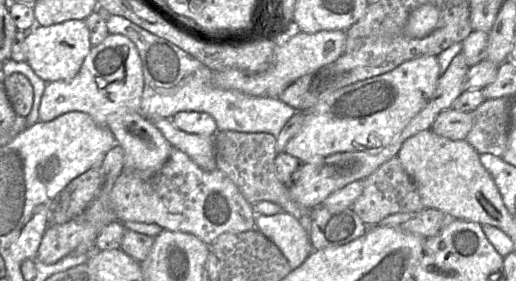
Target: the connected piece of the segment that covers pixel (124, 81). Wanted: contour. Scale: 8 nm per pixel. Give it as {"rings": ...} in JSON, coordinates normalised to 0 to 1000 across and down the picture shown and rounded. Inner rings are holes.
{"rings":[[[211,121],[198,153],[176,167],[153,256],[140,281],[91,295],[76,377],[76,431],[95,434],[126,402],[155,395],[174,409],[186,438],[205,445],[207,416],[227,395],[273,402],[277,313],[275,217],[266,167],[236,121]]]}

